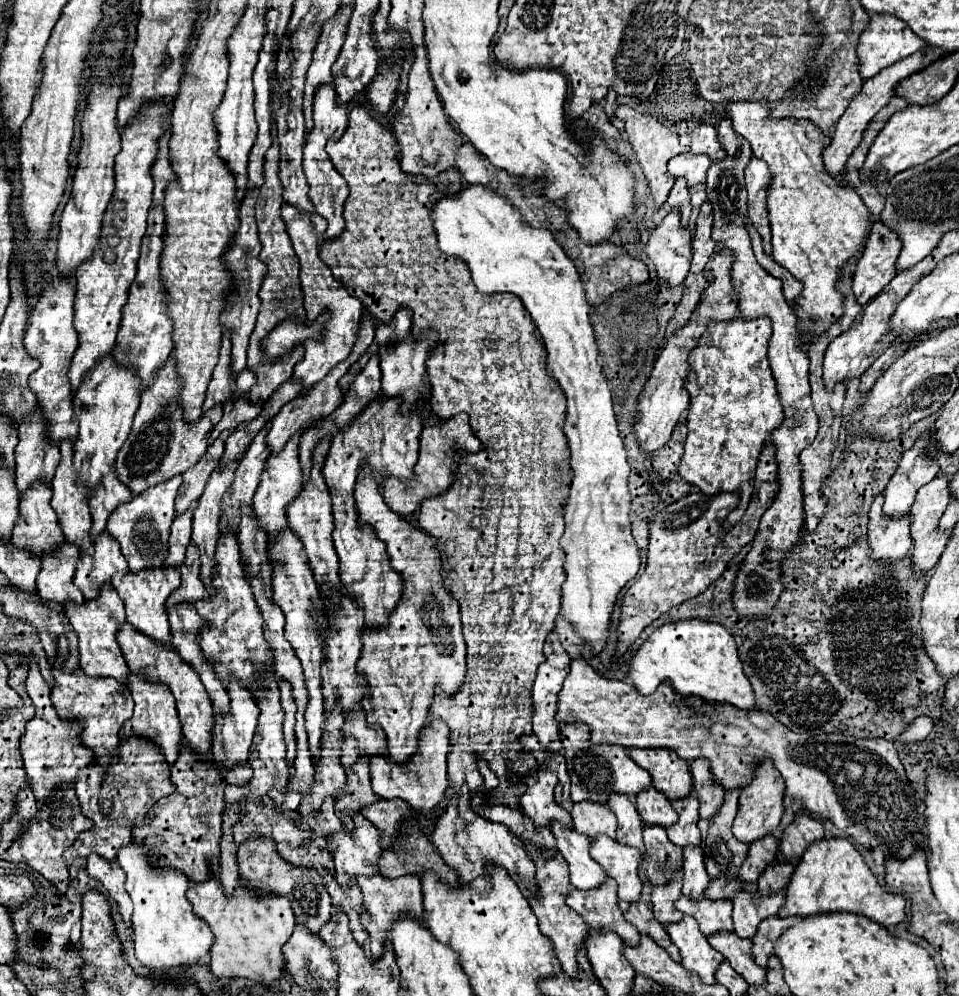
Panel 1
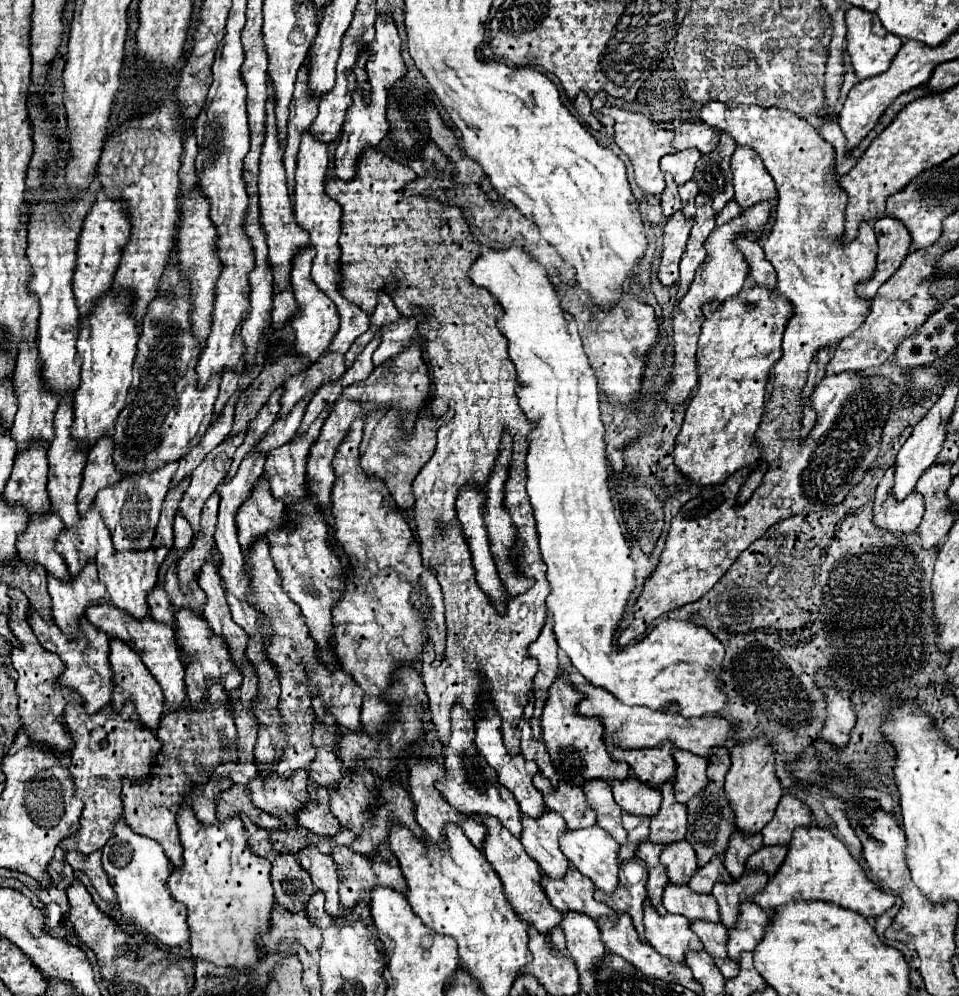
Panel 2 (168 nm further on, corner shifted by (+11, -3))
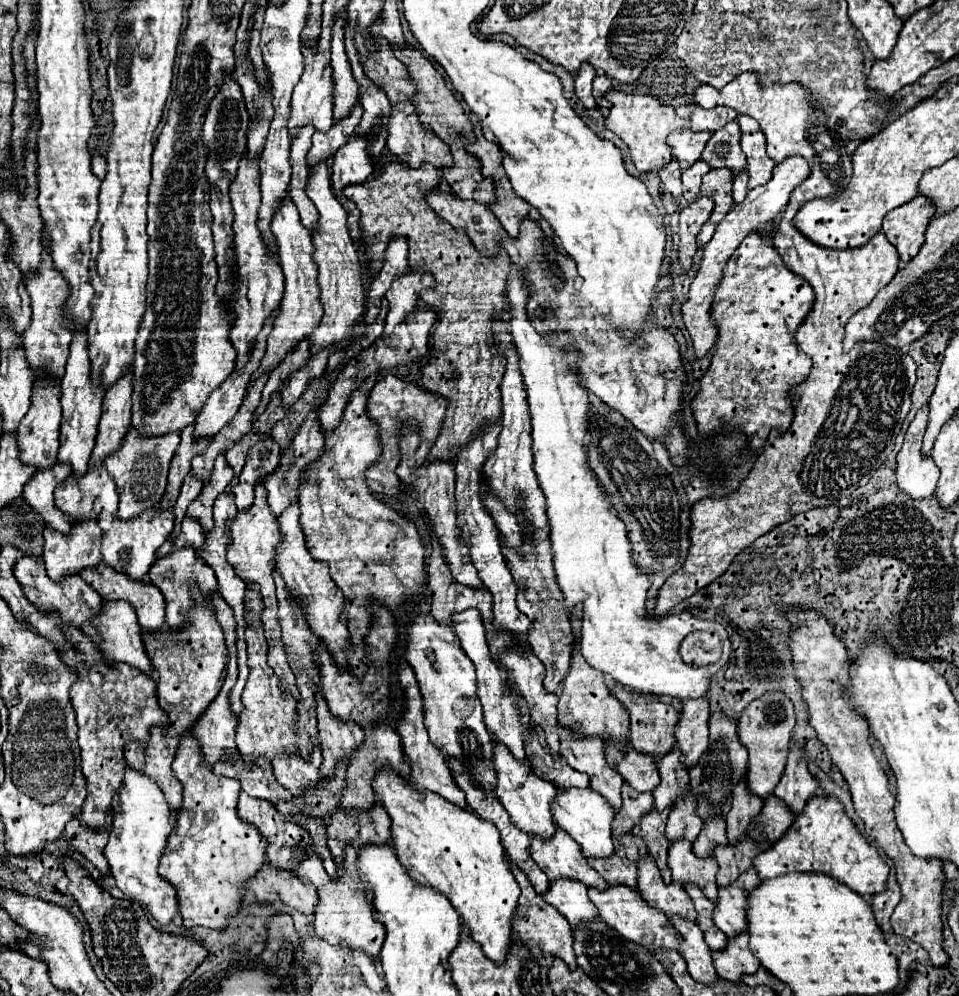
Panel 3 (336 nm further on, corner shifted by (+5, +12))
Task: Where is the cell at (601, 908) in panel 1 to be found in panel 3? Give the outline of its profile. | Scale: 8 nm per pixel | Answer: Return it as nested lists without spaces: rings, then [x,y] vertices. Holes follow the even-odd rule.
[[[562,829],[554,835],[554,841],[532,839],[530,849],[532,859],[548,875],[550,881],[574,879],[584,883],[586,887],[596,887],[600,891],[608,887],[608,883],[588,865],[586,857],[582,857],[578,843],[574,843],[574,839]]]

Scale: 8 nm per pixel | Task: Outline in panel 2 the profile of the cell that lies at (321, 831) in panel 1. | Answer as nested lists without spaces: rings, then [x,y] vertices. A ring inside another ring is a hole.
[[[302,768],[296,770],[296,772],[292,772],[292,776],[290,776],[288,780],[280,778],[276,770],[270,770],[266,778],[262,778],[260,772],[258,772],[256,780],[248,782],[246,788],[248,788],[248,792],[250,792],[250,800],[252,800],[260,810],[264,810],[264,812],[268,812],[268,814],[274,814],[274,816],[282,816],[284,812],[290,812],[292,816],[296,816],[296,812],[304,806],[304,802],[306,802],[306,798],[308,798],[306,780],[308,780],[308,772],[302,770]]]

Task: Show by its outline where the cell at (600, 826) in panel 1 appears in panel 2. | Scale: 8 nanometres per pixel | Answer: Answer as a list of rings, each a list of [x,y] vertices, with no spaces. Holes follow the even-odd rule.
[[[560,782],[556,790],[544,796],[544,804],[546,808],[558,812],[564,818],[566,826],[572,830],[588,828],[596,824],[596,814],[586,802],[582,788],[572,788],[572,784]]]

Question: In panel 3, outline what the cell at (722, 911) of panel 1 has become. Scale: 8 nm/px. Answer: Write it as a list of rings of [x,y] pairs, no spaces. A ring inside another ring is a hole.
[[[674,841],[668,851],[668,867],[672,871],[674,883],[694,883],[710,901],[718,901],[718,865],[714,857],[700,859],[692,853],[692,845],[688,841]]]

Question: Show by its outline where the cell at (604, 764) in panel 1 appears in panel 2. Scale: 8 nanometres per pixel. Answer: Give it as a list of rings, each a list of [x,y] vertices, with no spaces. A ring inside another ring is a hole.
[[[560,670],[558,680],[550,688],[550,698],[542,714],[542,738],[544,738],[544,744],[548,748],[554,768],[558,770],[562,780],[572,782],[574,786],[582,786],[584,782],[592,778],[602,778],[602,780],[628,778],[628,772],[630,772],[628,764],[614,762],[606,750],[602,720],[594,716],[578,714],[578,704],[582,698],[584,694],[578,692],[568,680],[564,680],[564,670]]]

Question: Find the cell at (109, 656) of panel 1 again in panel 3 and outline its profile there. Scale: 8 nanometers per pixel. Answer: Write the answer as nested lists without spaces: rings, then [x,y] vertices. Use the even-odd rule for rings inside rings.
[[[82,521],[82,525],[72,525],[70,537],[62,537],[62,533],[50,533],[50,529],[46,529],[44,539],[46,573],[56,583],[102,563],[102,531],[98,521]]]

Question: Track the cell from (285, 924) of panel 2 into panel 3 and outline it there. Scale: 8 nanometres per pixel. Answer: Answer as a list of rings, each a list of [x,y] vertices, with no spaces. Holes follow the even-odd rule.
[[[270,865],[260,869],[258,875],[248,881],[248,889],[254,891],[260,905],[282,901],[290,909],[304,913],[308,919],[314,917],[318,905],[318,895],[312,885],[302,883],[296,873],[280,871]]]

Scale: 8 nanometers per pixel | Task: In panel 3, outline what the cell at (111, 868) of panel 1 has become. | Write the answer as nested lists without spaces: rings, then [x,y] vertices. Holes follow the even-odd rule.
[[[78,819],[70,821],[64,829],[64,839],[78,849],[86,859],[90,859],[100,873],[108,875],[108,861],[104,857],[104,847],[108,841],[108,831],[96,831],[96,829],[86,829],[84,825],[80,825]]]

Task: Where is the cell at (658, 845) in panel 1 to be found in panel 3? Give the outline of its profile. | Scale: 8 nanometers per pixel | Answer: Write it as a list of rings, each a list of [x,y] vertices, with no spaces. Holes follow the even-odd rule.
[[[630,785],[622,787],[622,809],[614,817],[614,833],[616,837],[622,837],[632,831],[634,825],[640,823],[640,819],[654,809],[652,793],[638,793],[630,789]]]

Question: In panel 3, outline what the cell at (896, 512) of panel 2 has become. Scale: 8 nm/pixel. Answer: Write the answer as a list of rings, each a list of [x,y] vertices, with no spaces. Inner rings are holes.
[[[924,405],[914,421],[908,425],[906,439],[902,449],[898,451],[896,463],[896,483],[904,495],[910,499],[926,499],[934,493],[938,483],[938,467],[928,457],[922,457],[922,437],[926,431],[926,413],[928,405]]]

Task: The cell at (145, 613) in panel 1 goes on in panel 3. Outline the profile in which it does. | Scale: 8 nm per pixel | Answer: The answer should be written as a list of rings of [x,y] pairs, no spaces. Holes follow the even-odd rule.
[[[150,509],[150,513],[142,513],[142,517],[134,517],[134,521],[122,521],[120,517],[102,511],[100,517],[96,520],[99,523],[100,519],[103,518],[106,518],[107,526],[104,533],[102,533],[102,557],[104,557],[104,563],[110,565],[114,571],[124,573],[126,577],[130,577],[134,581],[144,581],[148,577],[148,571],[150,571],[154,559],[156,559],[154,557],[156,549],[170,537],[170,533],[174,529],[172,511],[162,513],[160,509]]]

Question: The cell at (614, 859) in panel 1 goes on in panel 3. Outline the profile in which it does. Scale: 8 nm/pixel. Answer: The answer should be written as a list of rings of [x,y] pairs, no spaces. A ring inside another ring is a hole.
[[[592,789],[582,791],[558,791],[558,797],[552,805],[554,821],[560,829],[564,829],[582,849],[584,857],[596,857],[596,859],[610,859],[614,855],[614,843],[612,843],[612,821],[614,821],[614,809],[606,805],[606,799],[602,799],[600,793],[594,793]]]

